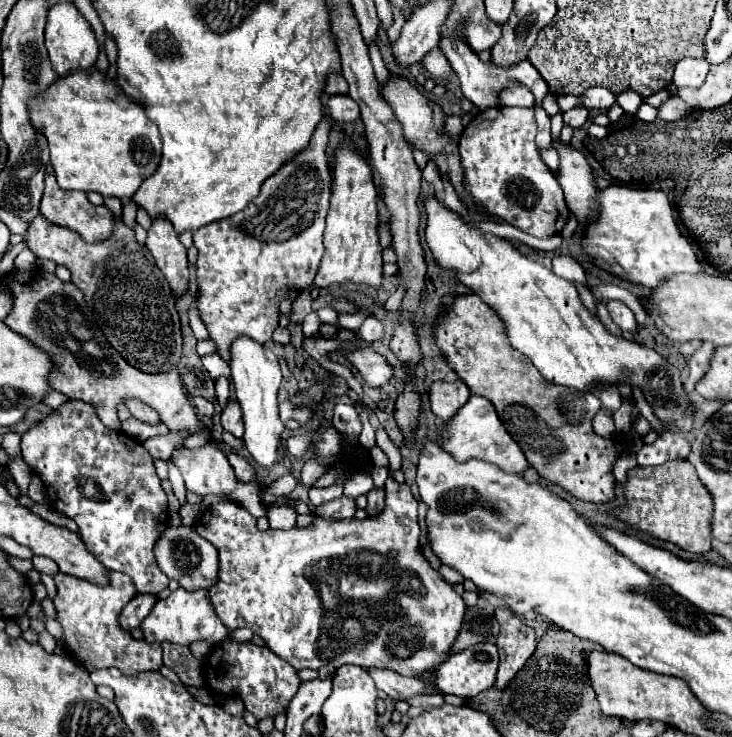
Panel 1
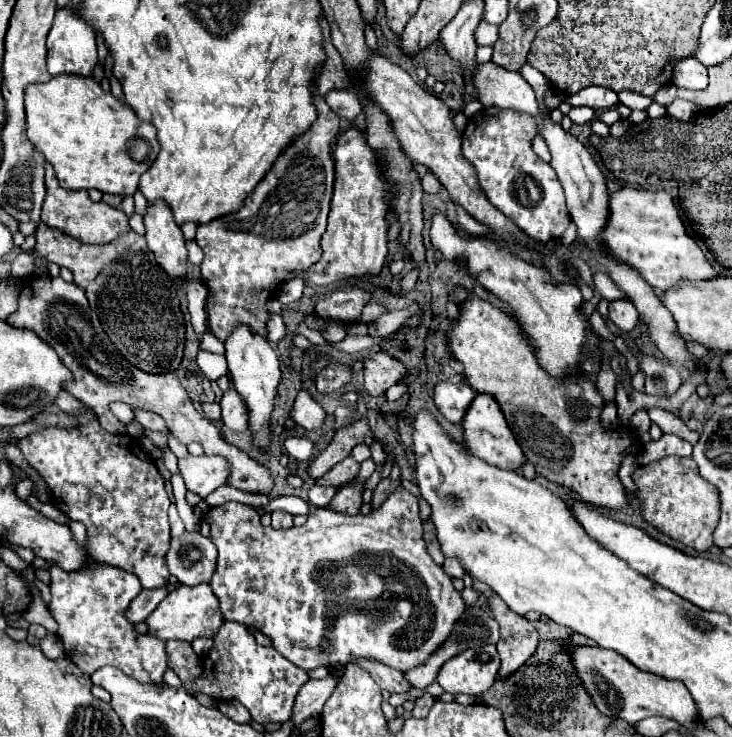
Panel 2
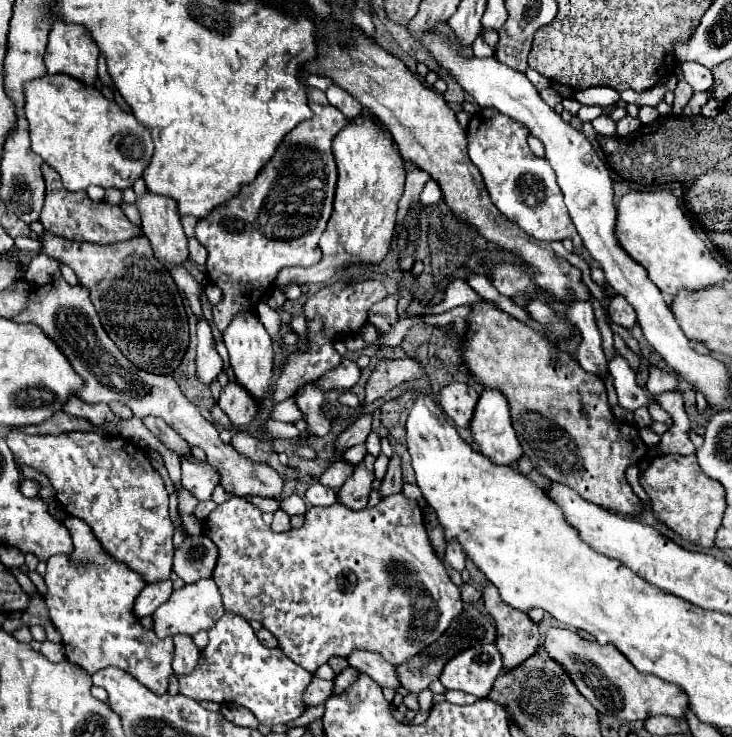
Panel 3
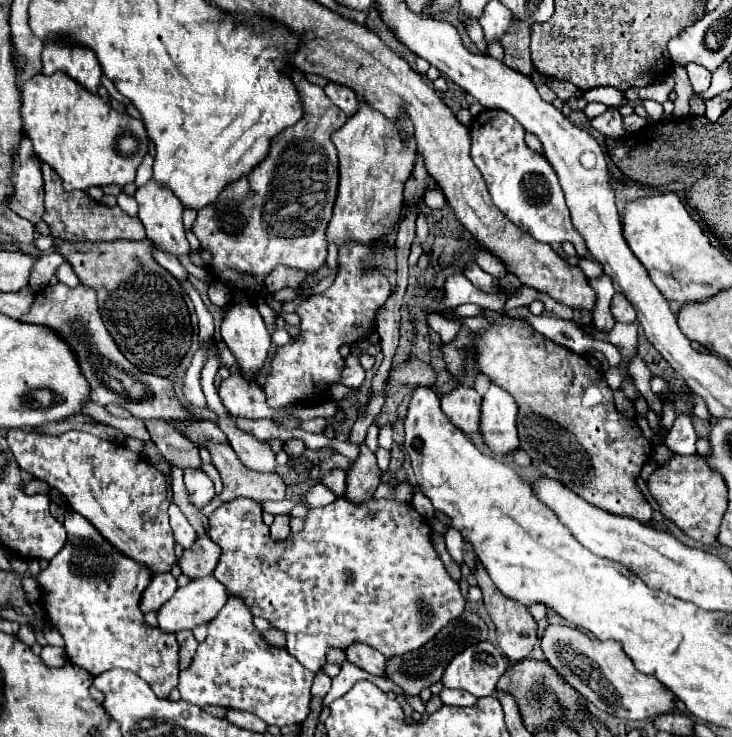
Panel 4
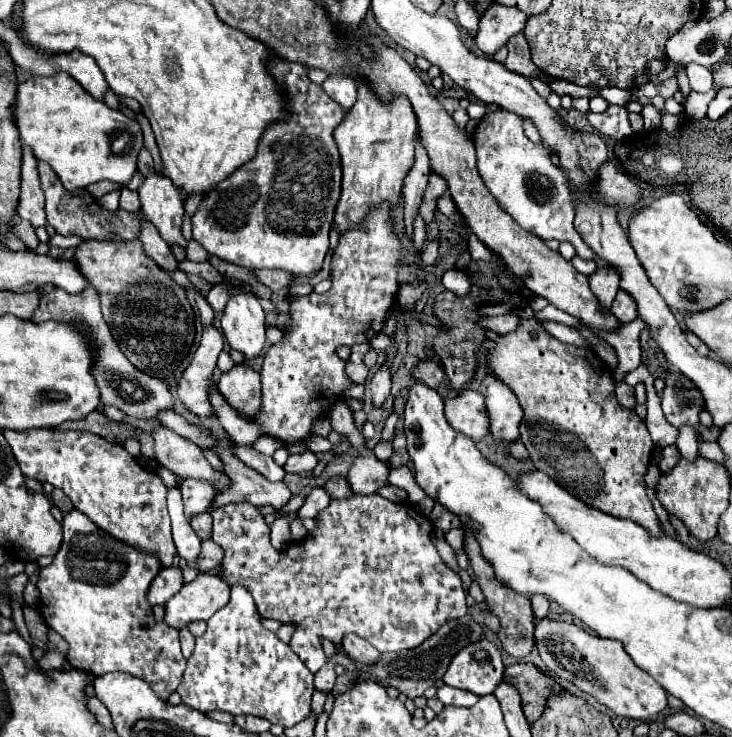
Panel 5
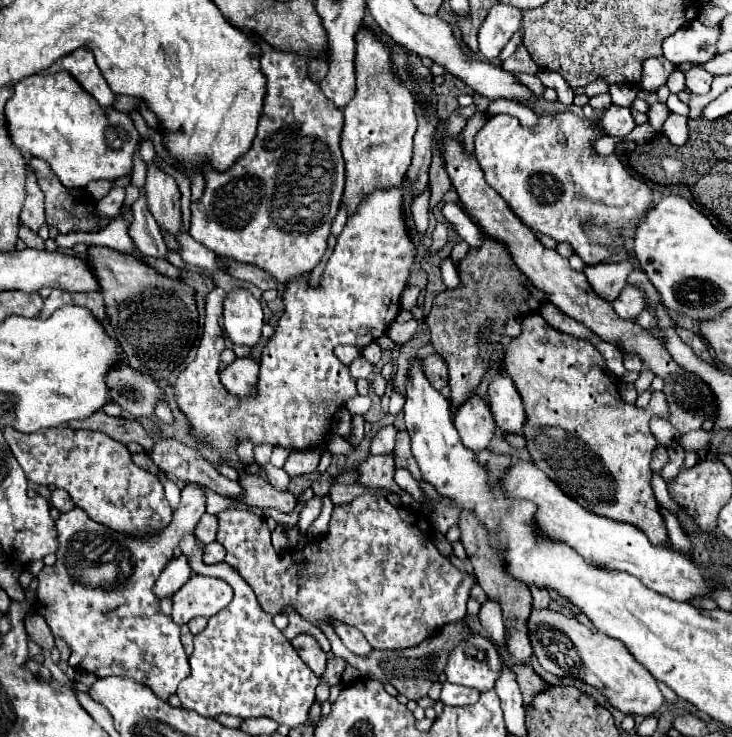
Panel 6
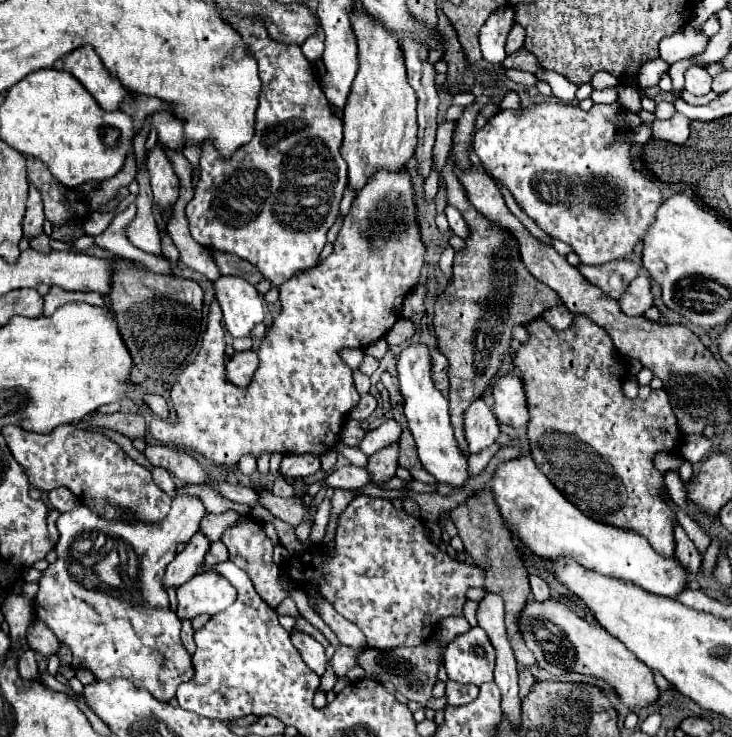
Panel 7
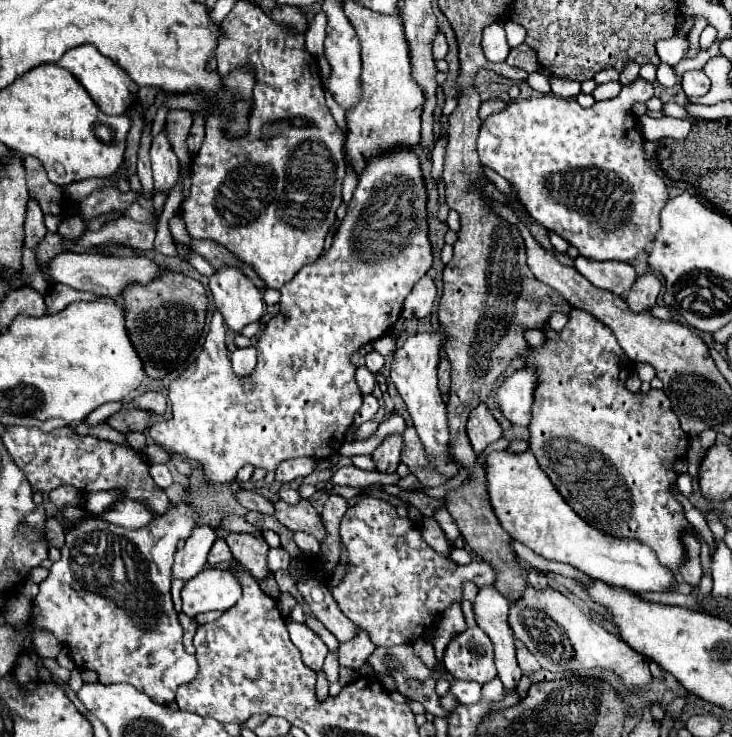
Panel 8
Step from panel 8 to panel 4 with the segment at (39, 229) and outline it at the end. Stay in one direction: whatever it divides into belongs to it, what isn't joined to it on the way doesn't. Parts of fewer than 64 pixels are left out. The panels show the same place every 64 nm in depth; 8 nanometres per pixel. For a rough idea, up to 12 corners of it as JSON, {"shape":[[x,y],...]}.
{"shape":[[22,138],[10,210],[38,224],[44,212],[40,160]]}

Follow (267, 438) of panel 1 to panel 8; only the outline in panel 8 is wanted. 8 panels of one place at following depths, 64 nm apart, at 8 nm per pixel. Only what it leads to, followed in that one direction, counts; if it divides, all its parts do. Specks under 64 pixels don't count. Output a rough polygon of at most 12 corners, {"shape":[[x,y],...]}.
{"shape":[[240,268],[210,276],[216,308],[240,332],[264,316],[260,290]]}

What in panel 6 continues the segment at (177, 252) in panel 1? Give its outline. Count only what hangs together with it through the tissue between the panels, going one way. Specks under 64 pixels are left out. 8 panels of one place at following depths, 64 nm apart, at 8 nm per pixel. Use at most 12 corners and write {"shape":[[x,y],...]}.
{"shape":[[148,166],[148,210],[160,228],[180,230],[176,180]]}

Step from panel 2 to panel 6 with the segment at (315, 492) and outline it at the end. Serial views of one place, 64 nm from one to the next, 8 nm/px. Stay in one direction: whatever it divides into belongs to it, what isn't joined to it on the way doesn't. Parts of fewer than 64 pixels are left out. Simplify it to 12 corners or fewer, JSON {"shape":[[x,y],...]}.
{"shape":[[312,498],[300,512],[298,530],[306,534],[318,518],[322,500]]}

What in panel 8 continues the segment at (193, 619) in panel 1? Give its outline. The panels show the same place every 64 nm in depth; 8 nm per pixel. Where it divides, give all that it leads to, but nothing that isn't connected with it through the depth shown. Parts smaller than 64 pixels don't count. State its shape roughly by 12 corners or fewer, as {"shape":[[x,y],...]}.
{"shape":[[206,568],[182,588],[182,612],[228,610],[240,598],[230,570]]}

